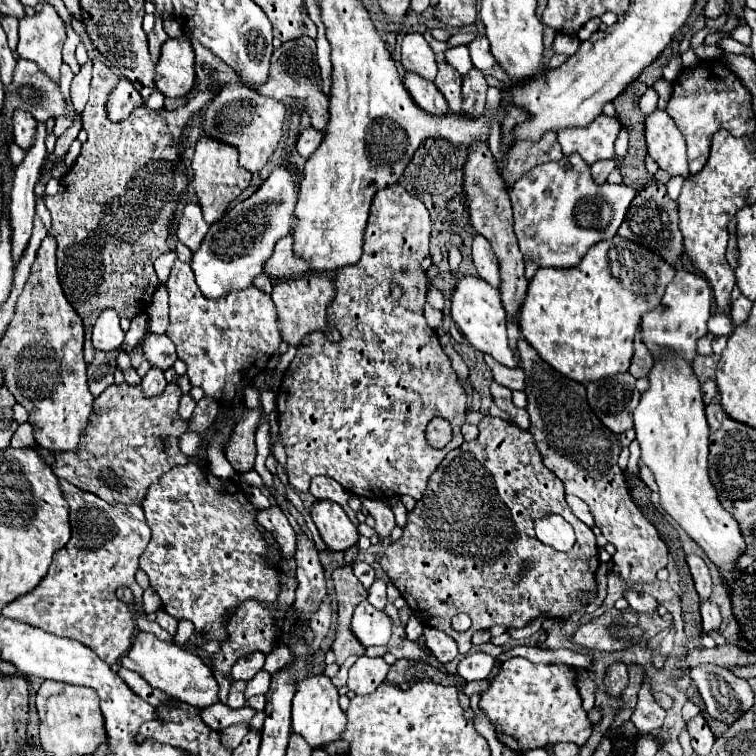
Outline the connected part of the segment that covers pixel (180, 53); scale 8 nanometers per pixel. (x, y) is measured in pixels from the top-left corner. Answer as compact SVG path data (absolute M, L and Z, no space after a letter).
M167 39L161 47L161 57L155 65L155 87L165 97L185 97L195 85L191 43L181 39Z

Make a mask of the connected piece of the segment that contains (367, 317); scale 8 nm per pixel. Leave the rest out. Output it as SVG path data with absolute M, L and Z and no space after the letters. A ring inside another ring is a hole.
M399 183L375 193L365 229L363 255L357 265L337 271L335 299L327 307L327 323L337 327L343 339L329 343L323 331L307 333L277 391L279 437L287 453L287 475L293 489L309 491L311 479L325 475L359 497L389 499L409 495L419 501L427 489L429 475L451 449L463 443L459 429L467 413L465 389L449 357L443 353L437 333L423 317L427 281L421 261L429 253L429 237L429 211L417 197L409 195ZM393 285L401 287L401 299L391 295ZM433 417L447 419L453 429L453 439L443 449L433 449L425 439L425 427Z

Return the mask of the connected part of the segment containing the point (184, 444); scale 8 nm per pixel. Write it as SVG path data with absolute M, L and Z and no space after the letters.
M184 433L179 441L179 447L187 456L195 456L201 449L202 438L195 433Z

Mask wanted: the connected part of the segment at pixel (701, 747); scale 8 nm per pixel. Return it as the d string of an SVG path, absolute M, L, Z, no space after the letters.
M699 713L695 719L689 721L689 735L691 735L691 745L697 755L707 755L711 751L711 745L715 741L705 717Z

